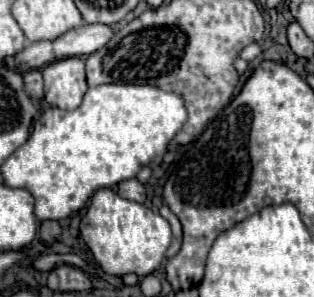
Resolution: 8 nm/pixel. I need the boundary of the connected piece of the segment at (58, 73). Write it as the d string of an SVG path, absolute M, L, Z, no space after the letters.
M80 57L60 59L42 69L44 99L50 107L76 109L88 89L84 61Z

